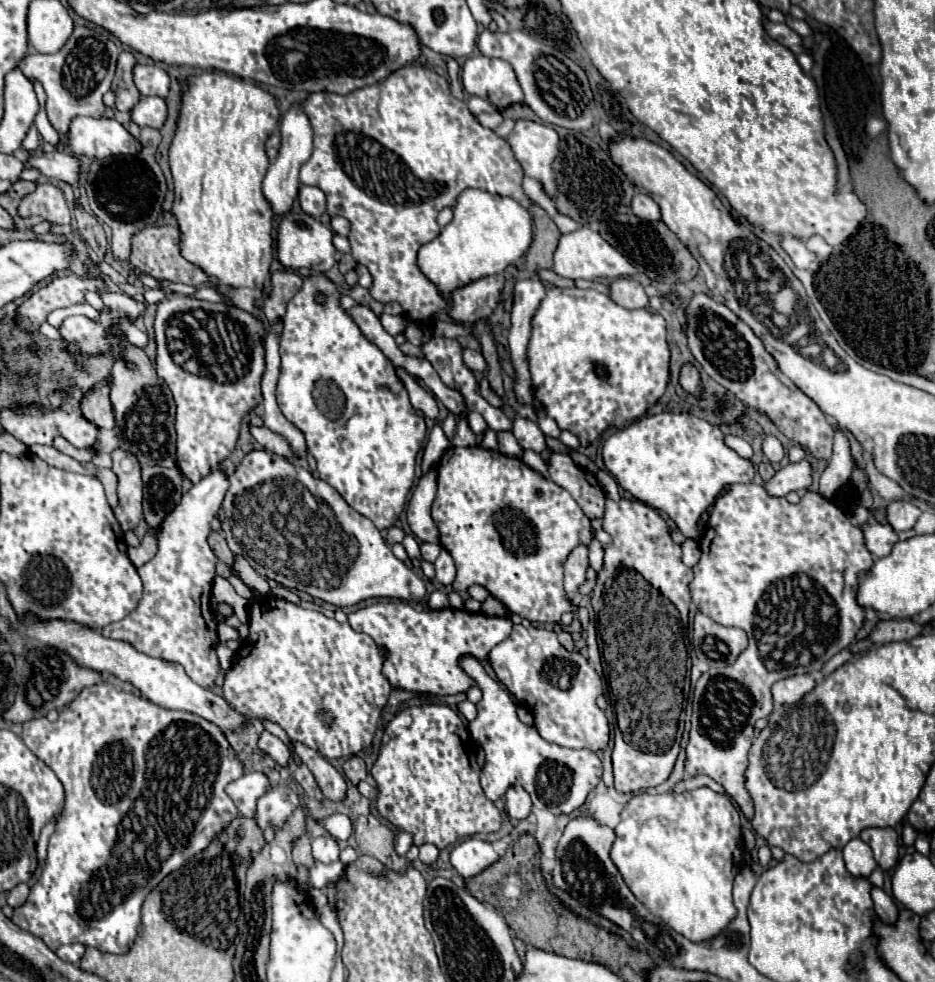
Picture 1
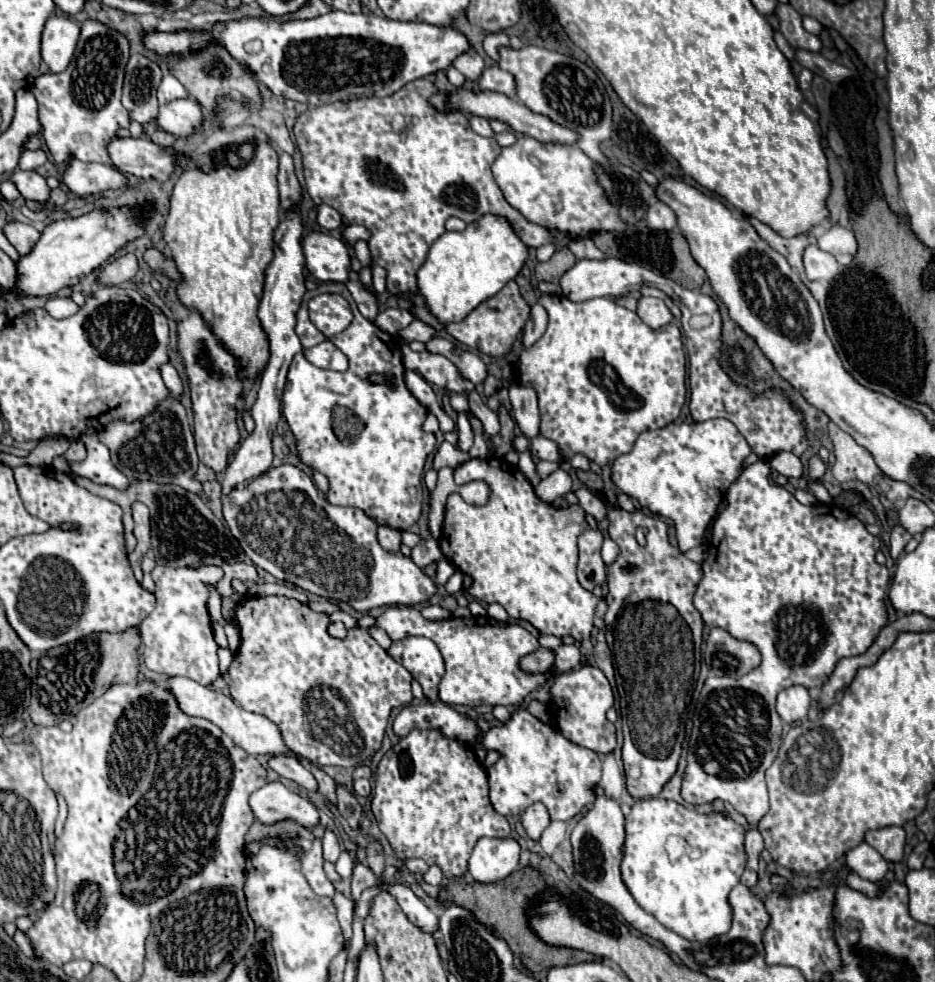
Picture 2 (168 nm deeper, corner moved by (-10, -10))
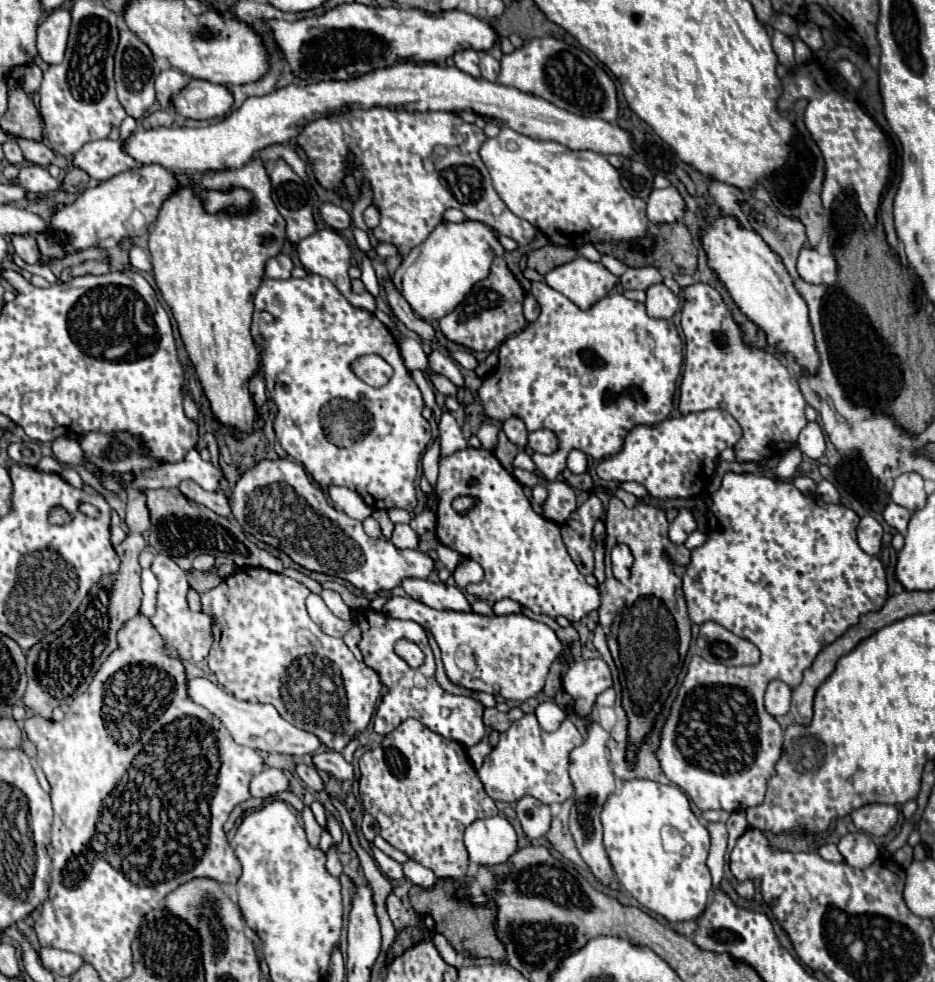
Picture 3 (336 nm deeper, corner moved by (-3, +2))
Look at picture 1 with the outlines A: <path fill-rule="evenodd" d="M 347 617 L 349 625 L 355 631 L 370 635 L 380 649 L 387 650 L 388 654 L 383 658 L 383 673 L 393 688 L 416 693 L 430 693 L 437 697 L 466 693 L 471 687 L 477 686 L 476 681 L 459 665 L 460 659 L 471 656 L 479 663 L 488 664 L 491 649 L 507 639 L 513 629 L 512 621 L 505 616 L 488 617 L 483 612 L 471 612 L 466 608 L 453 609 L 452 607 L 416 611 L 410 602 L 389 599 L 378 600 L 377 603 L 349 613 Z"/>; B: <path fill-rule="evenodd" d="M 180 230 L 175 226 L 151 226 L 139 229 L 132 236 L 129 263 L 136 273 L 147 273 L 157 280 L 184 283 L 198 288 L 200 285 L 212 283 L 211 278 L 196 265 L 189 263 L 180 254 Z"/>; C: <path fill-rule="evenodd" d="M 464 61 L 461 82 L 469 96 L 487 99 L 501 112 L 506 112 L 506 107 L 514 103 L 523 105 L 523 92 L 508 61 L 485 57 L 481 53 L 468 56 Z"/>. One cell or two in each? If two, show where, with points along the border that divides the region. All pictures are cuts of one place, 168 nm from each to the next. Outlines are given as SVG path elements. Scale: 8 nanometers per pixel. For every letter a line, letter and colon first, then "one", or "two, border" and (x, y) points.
A: one
B: one
C: one

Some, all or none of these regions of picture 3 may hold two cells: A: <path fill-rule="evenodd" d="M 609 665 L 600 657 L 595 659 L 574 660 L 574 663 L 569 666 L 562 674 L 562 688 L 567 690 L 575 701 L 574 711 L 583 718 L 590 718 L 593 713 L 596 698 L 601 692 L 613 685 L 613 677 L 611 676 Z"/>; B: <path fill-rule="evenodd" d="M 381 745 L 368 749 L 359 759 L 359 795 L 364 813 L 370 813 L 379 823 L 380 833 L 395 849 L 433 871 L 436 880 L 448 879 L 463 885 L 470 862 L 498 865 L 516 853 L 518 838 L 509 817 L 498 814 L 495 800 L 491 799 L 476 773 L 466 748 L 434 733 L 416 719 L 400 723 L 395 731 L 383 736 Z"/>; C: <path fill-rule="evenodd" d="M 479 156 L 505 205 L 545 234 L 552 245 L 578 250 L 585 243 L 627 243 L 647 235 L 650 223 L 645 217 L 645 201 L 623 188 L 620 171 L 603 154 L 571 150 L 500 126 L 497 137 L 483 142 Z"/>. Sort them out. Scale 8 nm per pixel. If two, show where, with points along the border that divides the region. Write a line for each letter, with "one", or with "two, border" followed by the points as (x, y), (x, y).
A: one
B: two, border (498, 814), (476, 818), (464, 829), (463, 844), (470, 861)
C: one

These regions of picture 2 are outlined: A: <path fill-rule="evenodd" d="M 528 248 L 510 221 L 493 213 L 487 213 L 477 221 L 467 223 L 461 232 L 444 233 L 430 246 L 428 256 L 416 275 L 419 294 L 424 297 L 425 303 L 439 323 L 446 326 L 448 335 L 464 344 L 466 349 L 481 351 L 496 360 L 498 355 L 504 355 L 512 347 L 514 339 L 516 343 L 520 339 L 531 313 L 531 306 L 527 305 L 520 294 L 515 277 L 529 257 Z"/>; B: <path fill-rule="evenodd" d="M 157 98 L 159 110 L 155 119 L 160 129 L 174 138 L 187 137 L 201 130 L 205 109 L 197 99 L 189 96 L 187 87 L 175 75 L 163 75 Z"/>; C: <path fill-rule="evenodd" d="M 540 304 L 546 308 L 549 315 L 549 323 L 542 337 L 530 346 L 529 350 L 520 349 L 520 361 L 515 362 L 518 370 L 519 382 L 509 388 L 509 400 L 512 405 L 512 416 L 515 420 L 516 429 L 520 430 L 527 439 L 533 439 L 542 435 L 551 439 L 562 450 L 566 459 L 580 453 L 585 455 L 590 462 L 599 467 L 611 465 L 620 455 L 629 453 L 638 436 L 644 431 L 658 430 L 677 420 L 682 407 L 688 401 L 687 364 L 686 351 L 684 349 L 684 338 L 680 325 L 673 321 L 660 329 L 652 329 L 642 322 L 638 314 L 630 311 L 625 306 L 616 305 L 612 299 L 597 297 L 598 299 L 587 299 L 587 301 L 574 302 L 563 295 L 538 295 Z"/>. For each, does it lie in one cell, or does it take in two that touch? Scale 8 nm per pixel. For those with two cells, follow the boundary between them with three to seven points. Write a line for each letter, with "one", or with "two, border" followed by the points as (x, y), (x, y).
A: two, border (514, 280), (510, 280), (493, 295), (480, 302), (460, 320), (444, 325)
B: two, border (188, 96), (173, 100), (159, 104)
C: two, border (518, 383), (531, 386), (537, 396), (540, 418), (538, 425), (539, 434)

